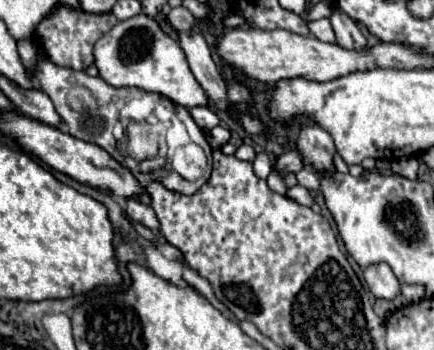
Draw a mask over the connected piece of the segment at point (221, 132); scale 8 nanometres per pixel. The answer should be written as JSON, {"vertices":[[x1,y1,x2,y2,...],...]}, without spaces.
{"vertices":[[217,126,209,132,209,144,211,148,221,148,225,142,229,140,229,130,225,130,223,126]]}

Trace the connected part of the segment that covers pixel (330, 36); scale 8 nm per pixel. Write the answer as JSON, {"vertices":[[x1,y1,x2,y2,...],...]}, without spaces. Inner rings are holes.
{"vertices":[[321,18,321,20,313,20,313,22,307,22,311,34,323,42,329,42,329,44,337,44,335,40,335,32,331,28,331,22,329,18]]}

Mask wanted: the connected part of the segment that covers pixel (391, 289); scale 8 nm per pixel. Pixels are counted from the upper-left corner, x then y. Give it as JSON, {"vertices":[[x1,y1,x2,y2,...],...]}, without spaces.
{"vertices":[[373,264,365,268,365,282,375,298,393,300,401,292,401,284,387,264]]}

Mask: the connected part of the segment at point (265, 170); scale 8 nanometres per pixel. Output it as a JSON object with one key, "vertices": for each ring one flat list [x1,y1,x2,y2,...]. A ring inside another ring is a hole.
{"vertices":[[267,154,257,156,253,160,253,168,255,168,255,176,259,176,259,178,265,180,269,176,269,172,271,172,271,160,269,160,269,156]]}

